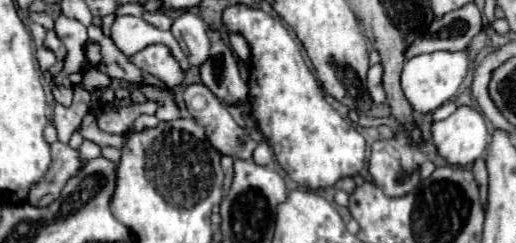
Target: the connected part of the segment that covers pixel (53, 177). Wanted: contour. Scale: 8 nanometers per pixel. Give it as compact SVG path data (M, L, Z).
M55 142L51 144L51 166L47 170L47 174L31 186L29 190L29 204L37 204L37 206L47 206L53 200L59 198L61 188L65 186L65 182L77 174L77 170L81 168L81 160L77 156L77 152L73 148L69 148L63 142Z

